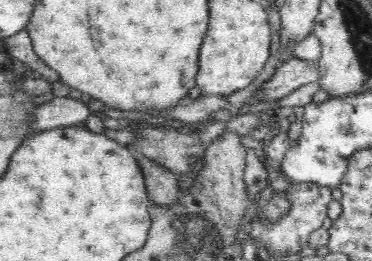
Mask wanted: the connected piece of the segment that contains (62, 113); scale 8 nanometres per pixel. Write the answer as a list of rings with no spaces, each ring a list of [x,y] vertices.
[[[63,96],[54,97],[49,102],[45,102],[35,111],[36,131],[46,131],[60,127],[72,127],[84,123],[90,119],[92,109],[90,105],[74,99],[74,97]]]

